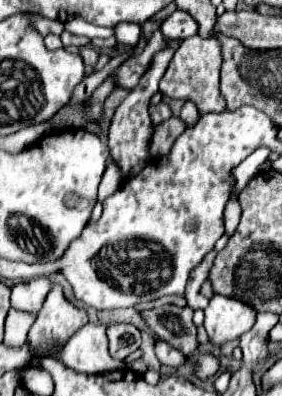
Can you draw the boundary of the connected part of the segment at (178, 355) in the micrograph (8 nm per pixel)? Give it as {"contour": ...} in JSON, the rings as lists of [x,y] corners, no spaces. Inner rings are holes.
{"contour":[[[157,341],[155,353],[157,353],[157,357],[159,357],[159,361],[163,365],[169,365],[169,367],[175,367],[175,369],[187,365],[187,357],[181,351],[177,351],[171,345],[167,345],[165,341]]]}

